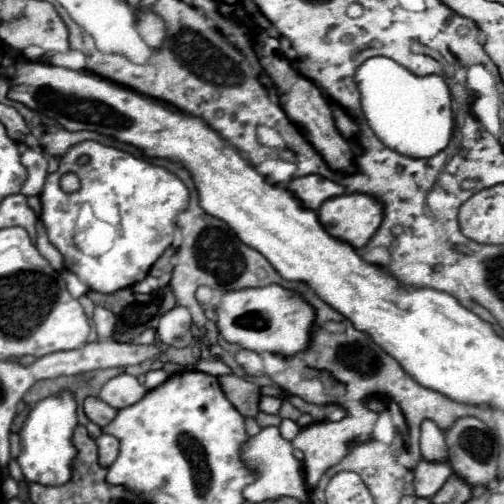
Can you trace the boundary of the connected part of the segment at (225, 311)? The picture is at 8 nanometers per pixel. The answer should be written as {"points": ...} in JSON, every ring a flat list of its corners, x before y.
{"points":[[278,284,264,288,246,288,242,292,226,292,216,306,218,330,226,342,234,342,242,348,250,348,258,354,270,352,280,356,294,356,310,348,312,326,316,322,316,310,298,292]]}

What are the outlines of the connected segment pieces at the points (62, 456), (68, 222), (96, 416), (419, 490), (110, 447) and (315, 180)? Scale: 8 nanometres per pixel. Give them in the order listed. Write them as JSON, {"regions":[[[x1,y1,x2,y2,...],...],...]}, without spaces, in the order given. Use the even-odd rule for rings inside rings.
{"regions":[[[60,390,56,396,42,398,36,402,20,430,20,456,18,464,28,482,38,482,46,486,62,486,72,478,72,464,78,454,72,436,78,426,78,404,70,390]],[[86,140,70,148,60,158,60,168,54,174,48,174,40,200,48,238,62,252,66,268,96,292,116,292,144,280,150,266,172,244,176,216,182,212,182,208,188,206,188,188,178,176,162,166,156,166,126,150],[82,154,90,156,90,162,84,166,78,164,78,158],[66,172,74,172,80,178,80,190,74,194,66,194,60,188,60,176]],[[86,398,86,402,84,402,84,412,86,412,86,416,92,420,92,422,96,422,98,426,108,426,114,418,116,418,116,414,118,414,118,410,116,408,112,408,112,406,108,406,106,402,102,402,102,400,98,400,98,398]],[[420,460,418,466,414,468,414,492,416,496,434,496,438,488,454,474,450,462,430,462,430,460]],[[102,434,102,436,98,438,98,454,100,454,102,464,110,466,110,464,116,460,118,450,120,450,120,442,118,442,116,436,112,436,112,434]],[[318,174,292,178,288,182,288,188,290,188,290,192,298,192,298,196,302,196,302,200,306,200,306,204,310,204,310,208,314,208,314,210,318,210,322,206,322,202,326,202,328,198,340,196,346,192,346,188,342,184,336,184]]]}

